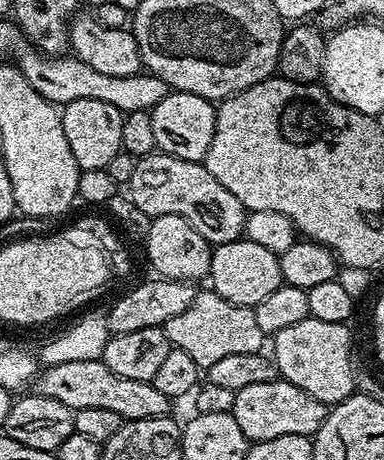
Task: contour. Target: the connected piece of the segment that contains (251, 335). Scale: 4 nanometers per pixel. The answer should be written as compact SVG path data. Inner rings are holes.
M206 288L203 294L202 291L195 293L192 304L188 304L184 312L169 318L164 329L171 347L180 352L188 352L188 356L192 356L192 360L196 360L200 368L216 364L219 360L224 360L224 356L237 356L240 352L257 355L257 350L264 341L253 309L224 300L224 296L220 296L212 288Z

